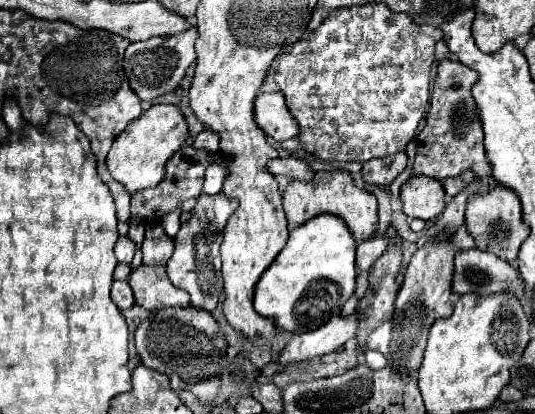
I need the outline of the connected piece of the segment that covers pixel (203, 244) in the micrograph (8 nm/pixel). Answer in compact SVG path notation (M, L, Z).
M201 194L195 208L193 218L185 222L175 236L175 252L171 260L167 262L167 274L173 286L183 288L191 296L191 304L195 308L203 308L207 312L215 312L217 304L223 298L223 280L221 280L221 256L219 246L223 240L223 226L227 224L227 218L235 212L237 202L231 198L225 198L225 194L207 196Z

